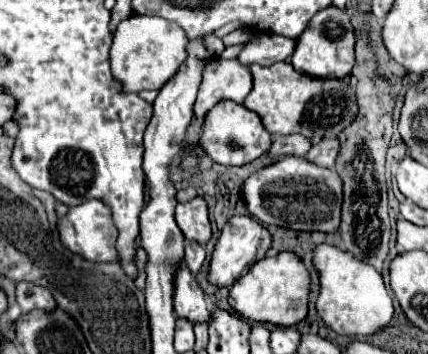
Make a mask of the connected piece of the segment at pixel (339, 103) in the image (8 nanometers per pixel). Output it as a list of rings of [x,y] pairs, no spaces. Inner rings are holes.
[[[278,61],[276,65],[270,65],[270,67],[250,65],[250,73],[252,73],[254,85],[244,101],[244,107],[260,115],[262,125],[268,133],[280,133],[280,135],[304,133],[314,141],[318,141],[324,135],[328,135],[330,125],[332,125],[332,137],[336,137],[356,117],[358,103],[356,103],[354,91],[342,81],[314,79],[314,77],[310,79],[298,73],[286,61]],[[306,105],[308,105],[308,125],[304,123]]]

